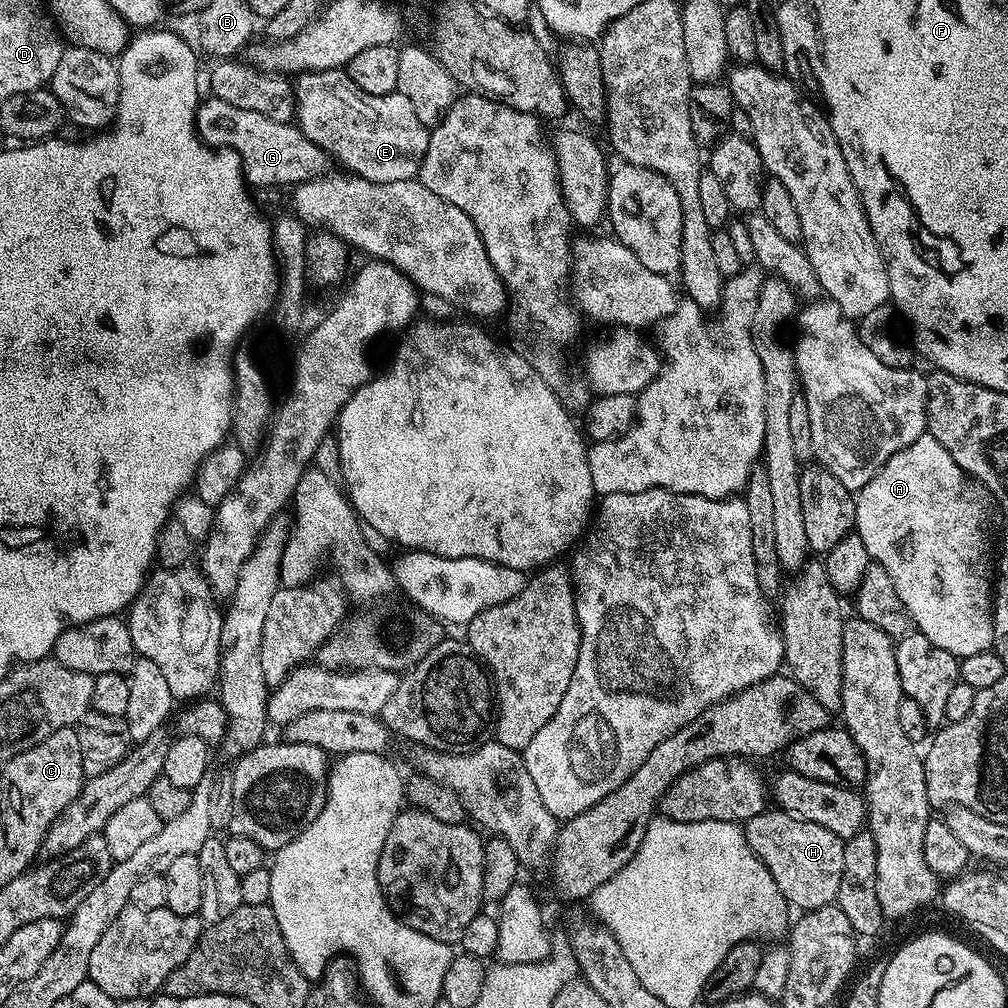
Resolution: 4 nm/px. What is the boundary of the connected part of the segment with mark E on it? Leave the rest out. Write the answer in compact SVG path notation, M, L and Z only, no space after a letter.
M335 68L321 72L302 72L295 77L296 114L295 123L324 153L341 164L353 176L361 176L375 184L411 180L420 171L420 163L426 154L429 125L418 122L414 106L400 92L390 94L366 94L350 82L347 71Z

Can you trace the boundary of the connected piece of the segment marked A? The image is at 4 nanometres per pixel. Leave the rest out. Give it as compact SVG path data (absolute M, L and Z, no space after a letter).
M925 434L919 436L914 442L910 442L910 446L898 450L898 454L890 457L882 466L882 470L878 470L878 474L874 474L874 478L870 478L870 482L866 482L866 486L855 493L855 497L856 526L854 531L858 533L866 545L869 561L880 564L882 570L886 570L886 574L890 574L890 579L894 581L894 590L898 590L898 598L902 598L906 610L912 615L915 631L921 632L923 636L930 638L930 642L934 642L934 646L942 646L942 650L954 654L957 658L989 651L993 647L992 639L994 638L994 622L992 621L994 536L992 540L991 534L988 533L988 511L991 508L993 511L994 504L990 499L988 489L979 480L973 480L968 473L964 472L962 466L958 466L958 462L954 462L954 458L950 458L950 454L946 450L946 446L942 446L942 442L938 442L932 436Z

